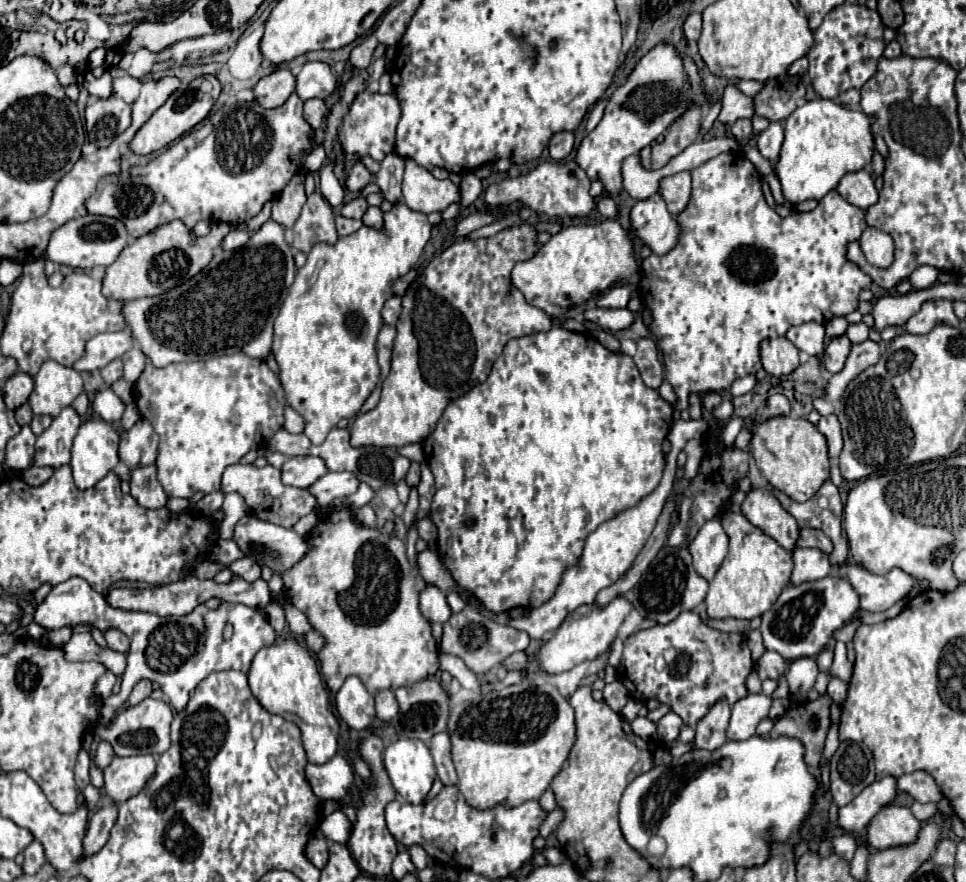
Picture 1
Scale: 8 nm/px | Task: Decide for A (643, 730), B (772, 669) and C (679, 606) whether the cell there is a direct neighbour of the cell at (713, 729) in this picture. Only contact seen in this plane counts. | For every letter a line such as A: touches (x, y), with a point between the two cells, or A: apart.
A: apart
B: apart
C: apart

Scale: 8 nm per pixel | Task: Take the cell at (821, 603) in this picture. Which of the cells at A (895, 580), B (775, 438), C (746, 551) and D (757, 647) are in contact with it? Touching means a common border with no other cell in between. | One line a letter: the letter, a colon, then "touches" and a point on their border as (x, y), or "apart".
A: touches (851, 587)
B: apart
C: touches (775, 600)
D: touches (762, 638)

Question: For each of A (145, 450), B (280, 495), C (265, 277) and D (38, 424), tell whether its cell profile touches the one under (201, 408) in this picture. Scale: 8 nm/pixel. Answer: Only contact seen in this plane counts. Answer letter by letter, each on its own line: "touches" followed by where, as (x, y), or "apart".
A: touches (157, 435)
B: touches (224, 471)
C: touches (190, 360)
D: apart

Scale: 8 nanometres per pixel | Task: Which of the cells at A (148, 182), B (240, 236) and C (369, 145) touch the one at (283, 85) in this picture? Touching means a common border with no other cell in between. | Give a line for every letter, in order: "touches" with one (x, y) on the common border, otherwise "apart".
A: touches (273, 107)
B: apart
C: apart

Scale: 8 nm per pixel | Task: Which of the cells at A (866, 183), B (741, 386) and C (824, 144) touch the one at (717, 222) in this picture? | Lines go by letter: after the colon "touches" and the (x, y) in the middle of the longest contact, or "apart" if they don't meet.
A: touches (849, 201)
B: touches (737, 378)
C: touches (827, 193)

